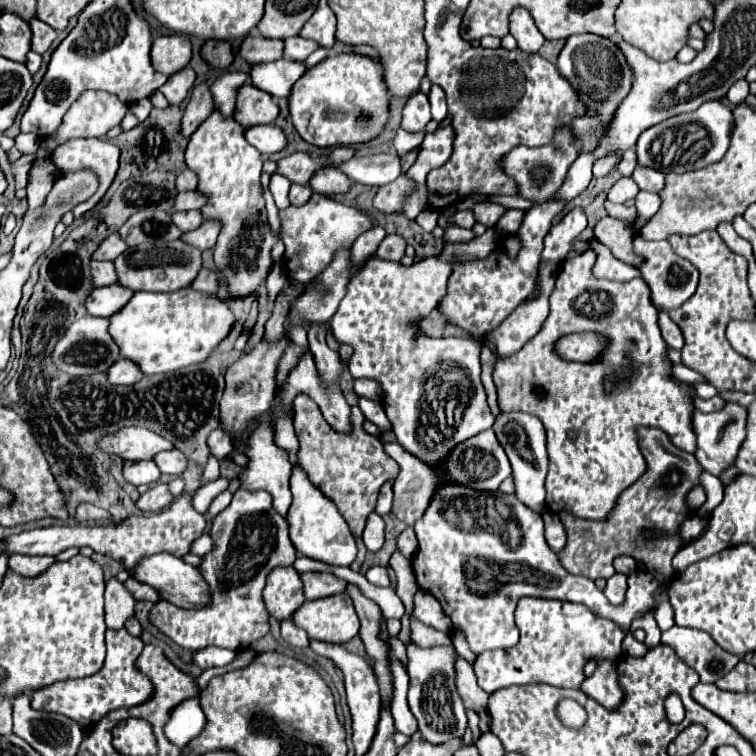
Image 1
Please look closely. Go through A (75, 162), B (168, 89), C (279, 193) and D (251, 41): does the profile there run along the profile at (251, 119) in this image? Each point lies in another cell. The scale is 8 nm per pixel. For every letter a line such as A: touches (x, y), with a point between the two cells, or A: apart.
A: apart
B: apart
C: apart
D: apart

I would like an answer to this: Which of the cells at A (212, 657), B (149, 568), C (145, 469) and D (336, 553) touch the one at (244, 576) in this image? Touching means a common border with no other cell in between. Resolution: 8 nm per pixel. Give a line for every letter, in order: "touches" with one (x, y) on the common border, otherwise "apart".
A: touches (217, 647)
B: touches (192, 608)
C: apart
D: touches (289, 536)

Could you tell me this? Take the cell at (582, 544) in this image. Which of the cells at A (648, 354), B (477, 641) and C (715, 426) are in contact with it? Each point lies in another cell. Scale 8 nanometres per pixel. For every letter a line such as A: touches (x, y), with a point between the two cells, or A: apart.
A: touches (636, 479)
B: touches (569, 571)
C: touches (698, 462)

